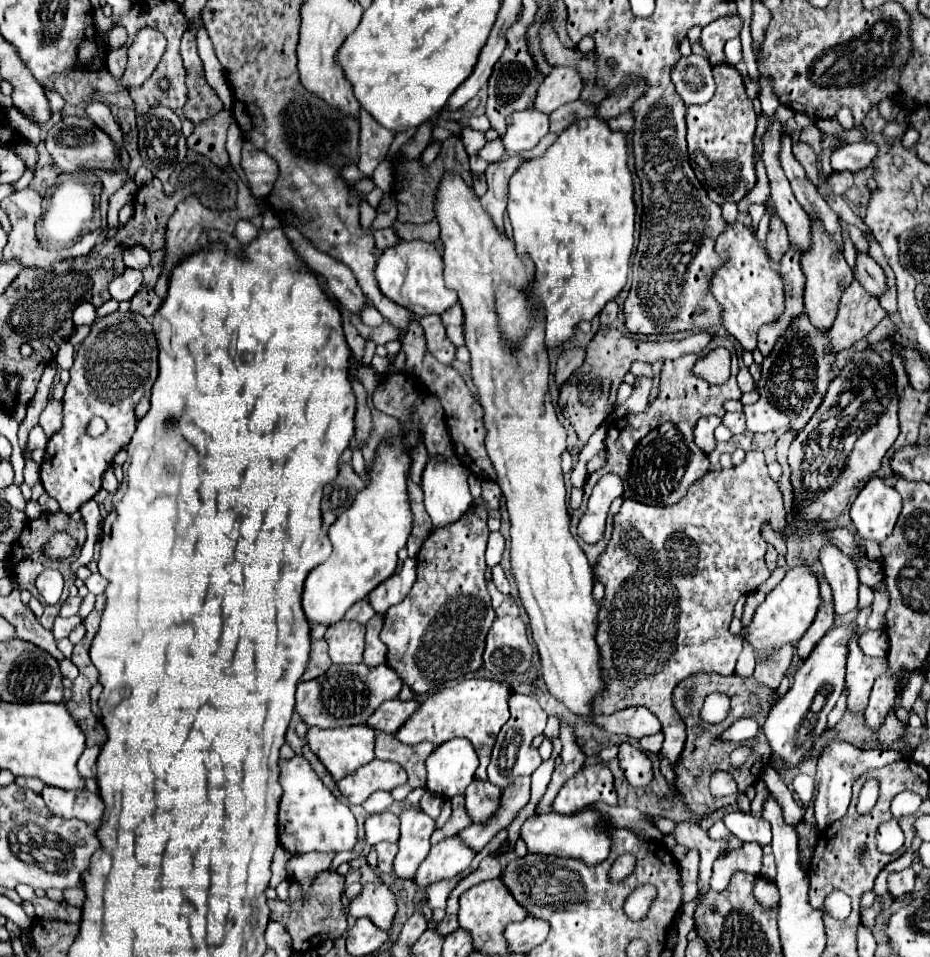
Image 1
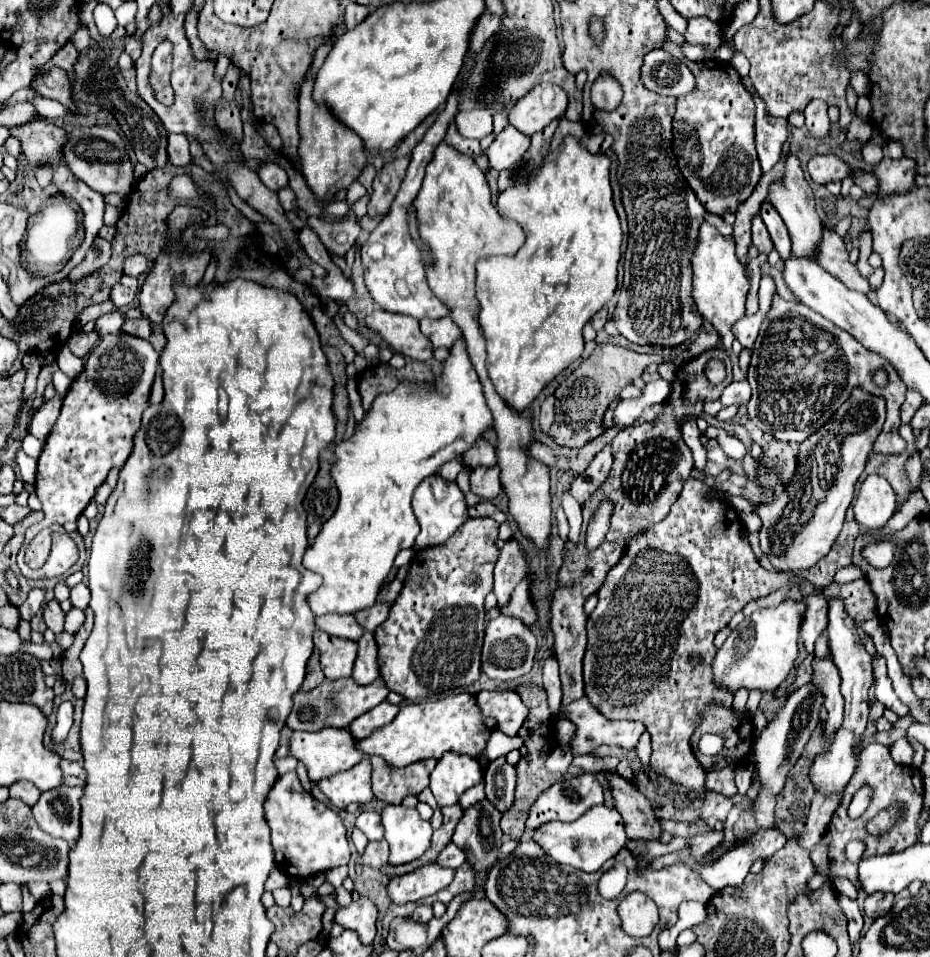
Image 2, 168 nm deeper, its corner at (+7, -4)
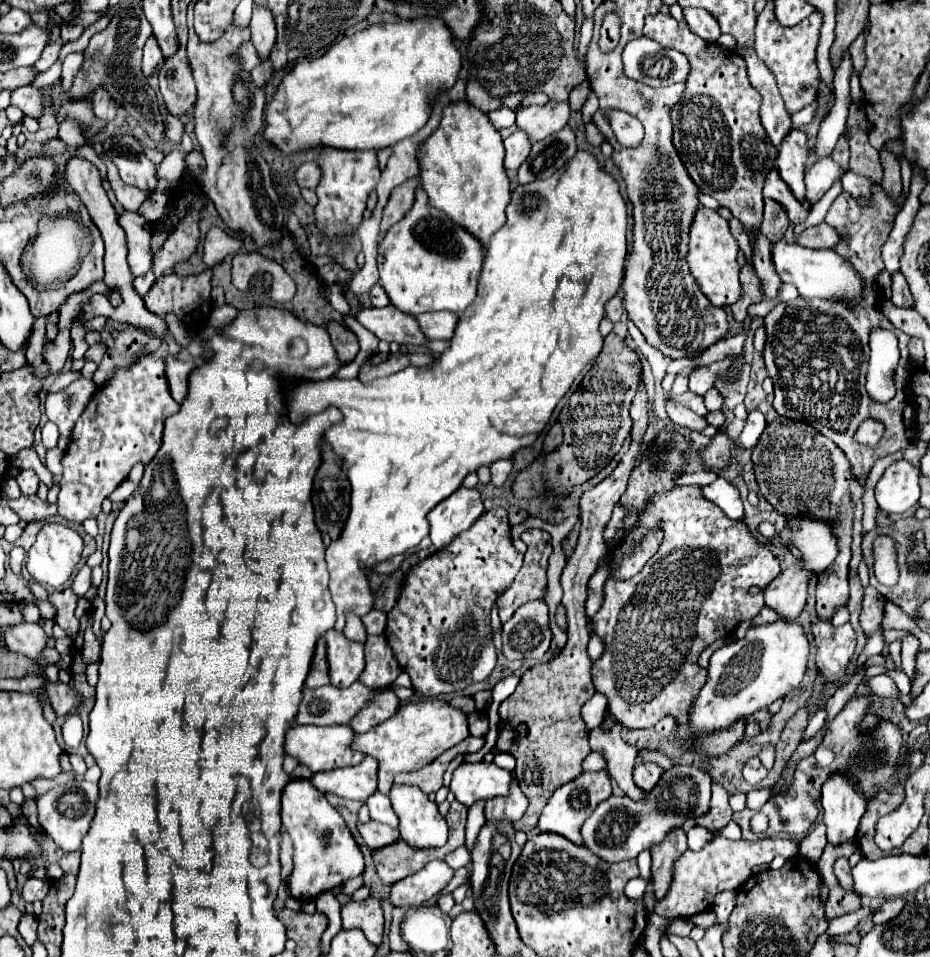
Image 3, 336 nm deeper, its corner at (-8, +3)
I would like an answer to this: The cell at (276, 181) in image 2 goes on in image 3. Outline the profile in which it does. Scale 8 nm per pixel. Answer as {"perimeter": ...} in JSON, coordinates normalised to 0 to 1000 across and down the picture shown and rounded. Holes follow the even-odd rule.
{"perimeter":[[[328,169],[322,173],[322,178],[317,180],[317,186],[319,186],[319,192],[324,196],[332,196],[332,199],[339,199],[339,194],[343,192],[343,186],[345,186],[345,178],[339,169]]]}

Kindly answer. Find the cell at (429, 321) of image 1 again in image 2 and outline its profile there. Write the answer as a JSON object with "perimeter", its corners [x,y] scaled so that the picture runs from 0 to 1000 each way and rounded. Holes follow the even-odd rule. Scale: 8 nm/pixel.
{"perimeter":[[[404,323],[394,331],[394,340],[415,358],[419,358],[422,367],[430,371],[443,373],[447,377],[460,377],[467,371],[465,358],[460,356],[460,352],[456,352],[456,348],[452,348],[452,340],[445,331]]]}

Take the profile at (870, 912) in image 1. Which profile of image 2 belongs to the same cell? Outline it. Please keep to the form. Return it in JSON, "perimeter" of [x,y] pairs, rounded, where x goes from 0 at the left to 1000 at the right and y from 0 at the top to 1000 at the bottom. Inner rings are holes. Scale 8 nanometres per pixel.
{"perimeter":[[[938,933],[938,937],[929,939],[929,954],[933,958],[948,958],[953,956],[961,946],[961,935],[959,933]]]}

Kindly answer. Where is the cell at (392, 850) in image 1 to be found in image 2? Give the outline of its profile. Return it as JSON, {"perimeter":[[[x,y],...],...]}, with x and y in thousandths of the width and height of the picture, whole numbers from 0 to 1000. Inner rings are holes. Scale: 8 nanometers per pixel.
{"perimeter":[[[415,879],[396,881],[389,900],[402,908],[413,908],[417,904],[417,881]]]}

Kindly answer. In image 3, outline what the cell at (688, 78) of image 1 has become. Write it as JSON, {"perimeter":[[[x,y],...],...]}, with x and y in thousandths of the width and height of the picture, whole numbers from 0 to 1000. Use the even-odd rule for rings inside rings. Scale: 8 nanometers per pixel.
{"perimeter":[[[694,38],[678,42],[672,48],[670,67],[674,82],[696,90],[719,90],[722,86],[737,86],[743,73],[741,63],[732,54],[717,52]]]}

